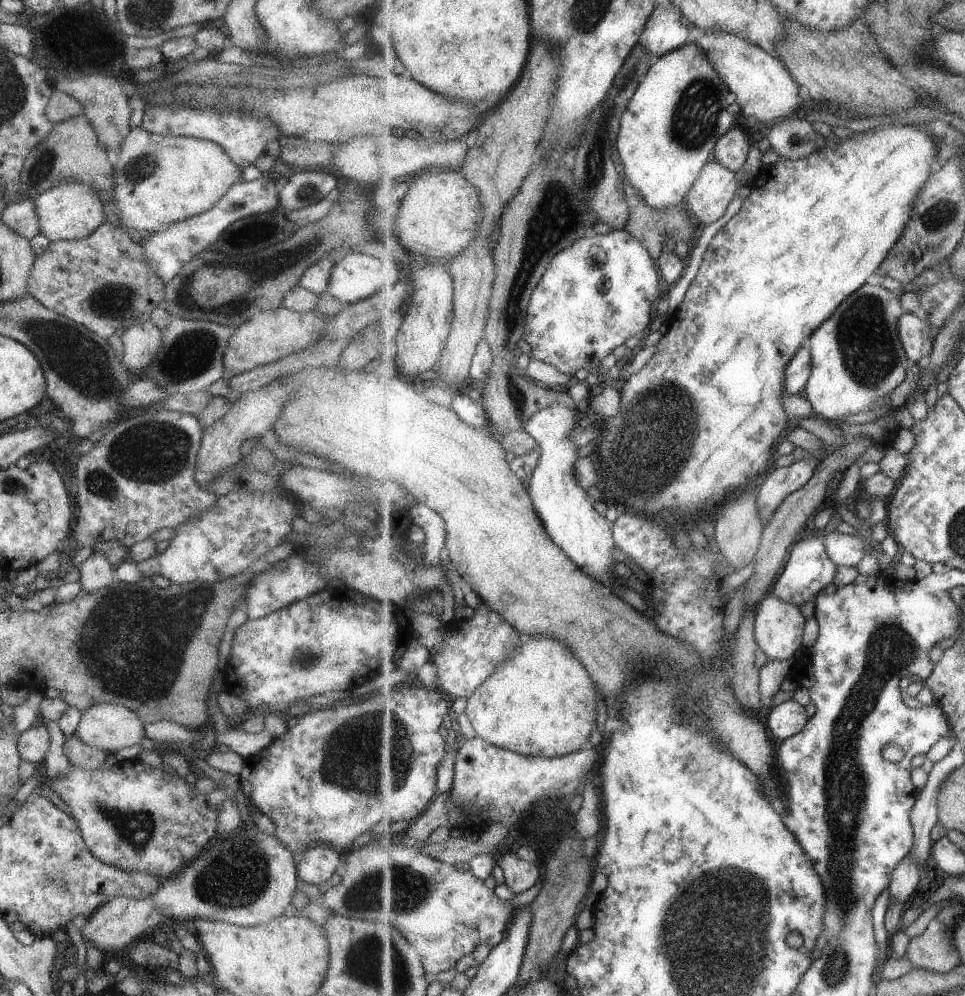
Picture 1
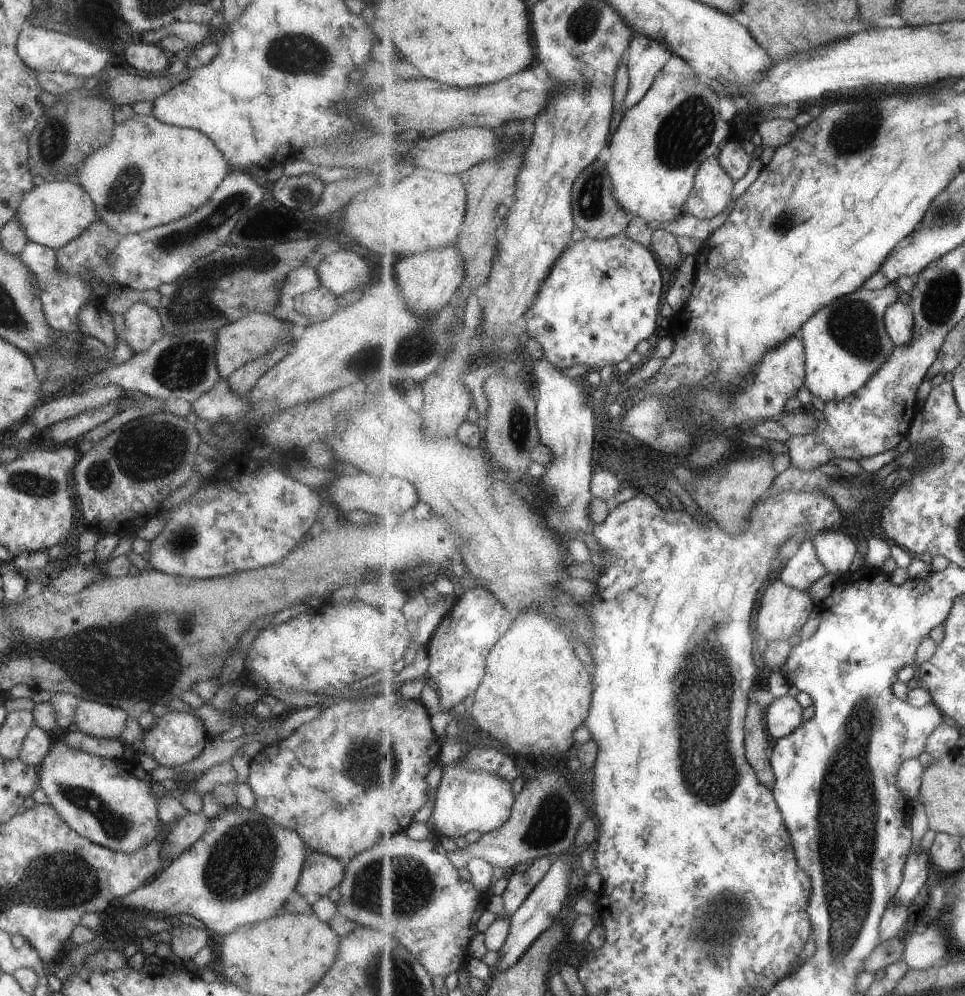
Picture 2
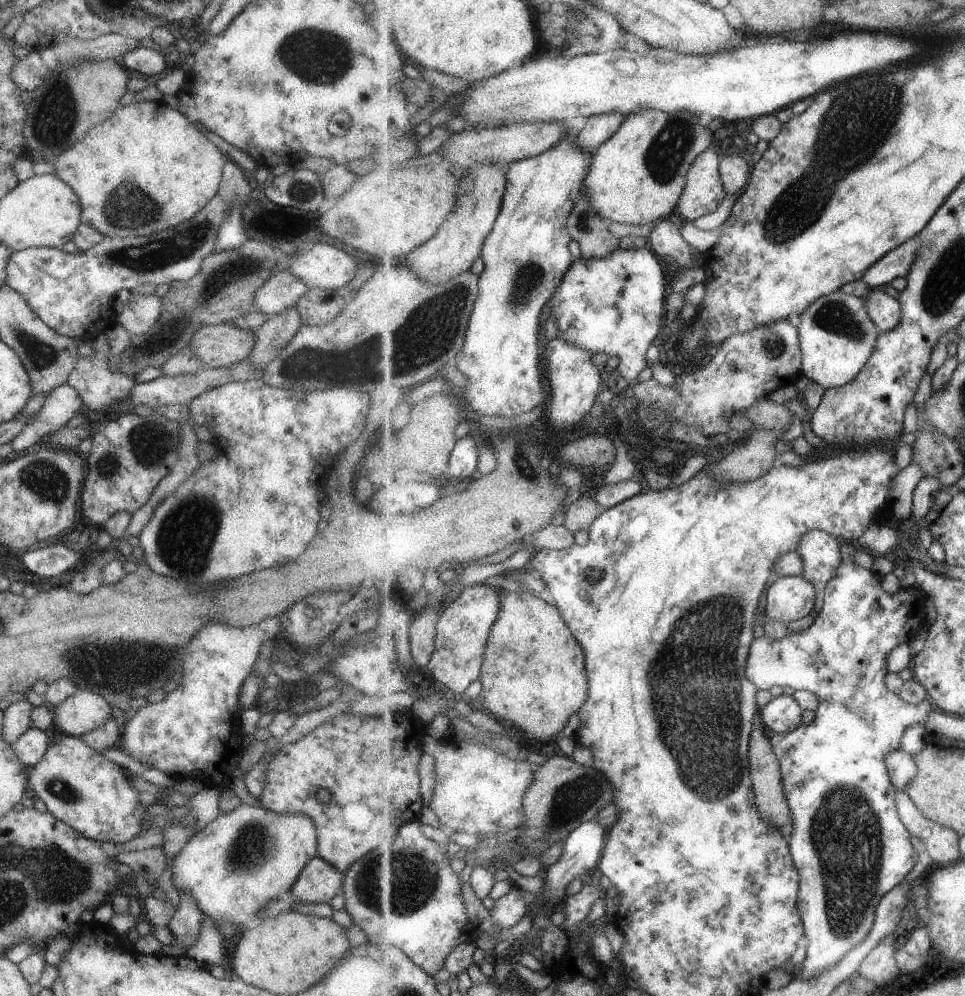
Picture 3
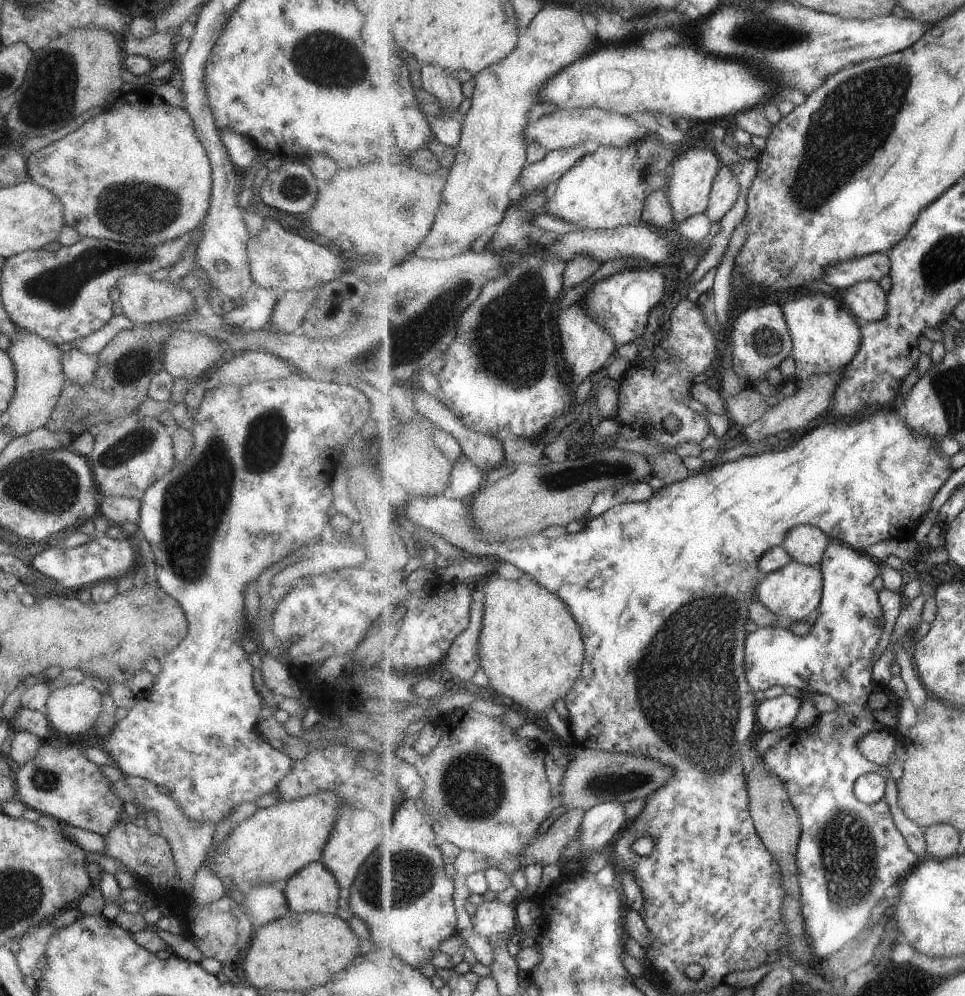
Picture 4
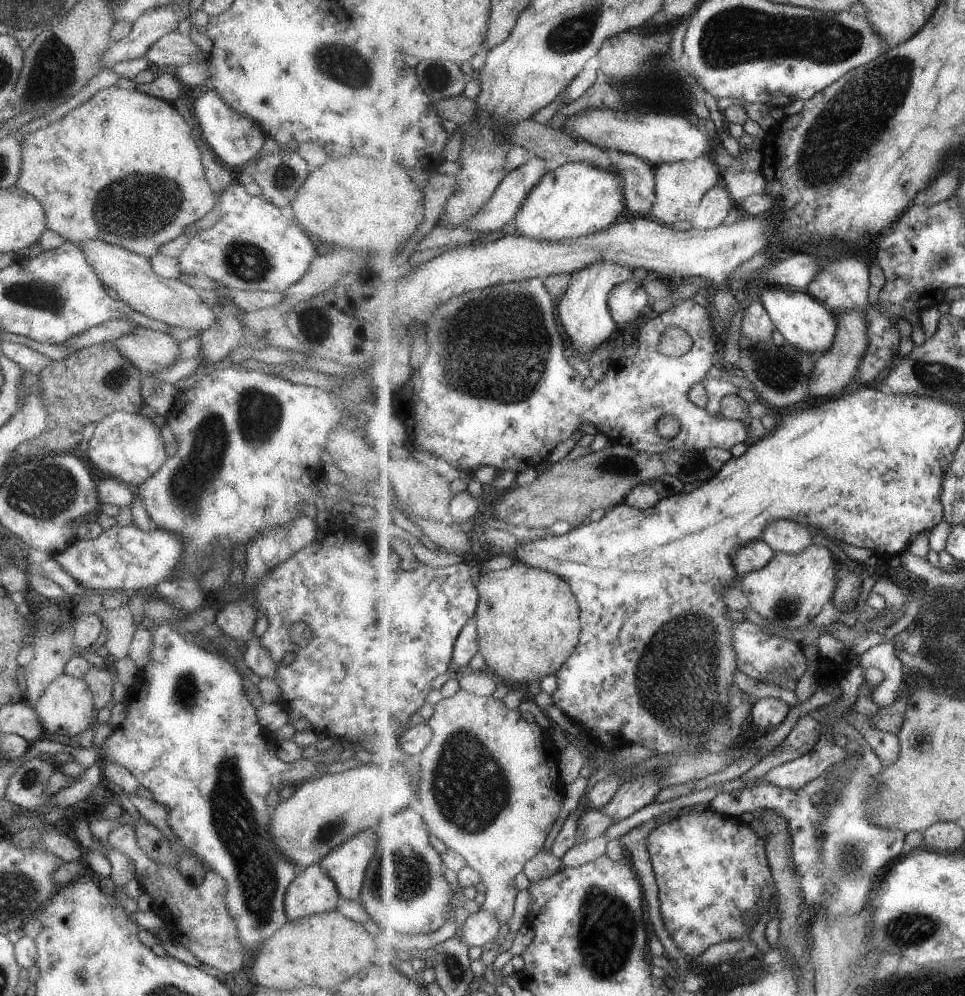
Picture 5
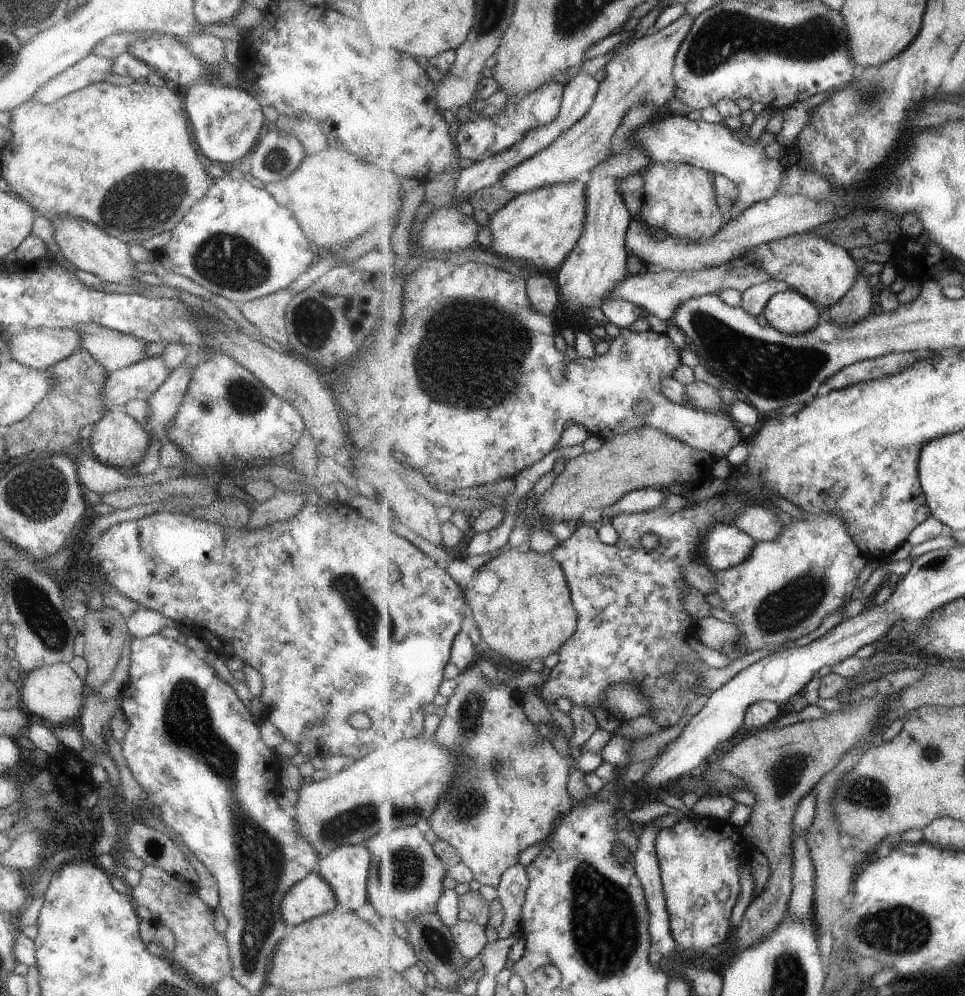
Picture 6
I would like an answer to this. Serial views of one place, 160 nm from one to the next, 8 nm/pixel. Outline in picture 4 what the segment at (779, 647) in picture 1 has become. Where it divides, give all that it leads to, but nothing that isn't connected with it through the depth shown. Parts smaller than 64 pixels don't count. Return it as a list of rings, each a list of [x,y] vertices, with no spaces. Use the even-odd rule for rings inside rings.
[[[793,561],[781,571],[764,576],[756,592],[757,598],[779,618],[787,617],[791,621],[805,621],[815,608],[821,608],[823,591],[824,576],[822,570]]]

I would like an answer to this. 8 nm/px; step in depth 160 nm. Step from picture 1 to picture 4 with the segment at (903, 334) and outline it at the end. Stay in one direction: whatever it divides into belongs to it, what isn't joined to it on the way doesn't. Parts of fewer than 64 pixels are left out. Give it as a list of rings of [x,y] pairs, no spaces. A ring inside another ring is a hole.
[[[874,280],[838,290],[837,298],[860,320],[866,323],[882,321],[890,310],[888,293]]]

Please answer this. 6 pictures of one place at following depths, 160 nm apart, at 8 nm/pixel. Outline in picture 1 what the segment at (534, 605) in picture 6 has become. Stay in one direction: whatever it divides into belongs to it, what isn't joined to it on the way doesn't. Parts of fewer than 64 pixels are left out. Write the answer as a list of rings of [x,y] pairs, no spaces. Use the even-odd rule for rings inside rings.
[[[523,634],[522,637],[521,652],[513,654],[507,664],[499,666],[468,700],[465,713],[476,736],[498,748],[508,749],[527,757],[557,758],[580,752],[588,747],[587,740],[591,738],[597,724],[599,690],[595,682],[591,680],[587,668],[559,640],[529,634]]]

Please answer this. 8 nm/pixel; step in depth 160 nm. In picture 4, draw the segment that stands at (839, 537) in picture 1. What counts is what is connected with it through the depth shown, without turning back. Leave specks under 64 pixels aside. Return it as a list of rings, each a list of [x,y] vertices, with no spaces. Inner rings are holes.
[[[799,525],[790,530],[782,546],[791,553],[795,561],[819,569],[831,542],[830,536],[821,528]]]

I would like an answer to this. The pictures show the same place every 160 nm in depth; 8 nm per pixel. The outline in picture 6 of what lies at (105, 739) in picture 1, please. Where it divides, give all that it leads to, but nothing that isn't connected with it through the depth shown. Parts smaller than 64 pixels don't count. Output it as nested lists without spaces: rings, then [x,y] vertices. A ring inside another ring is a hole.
[[[67,663],[33,669],[26,675],[21,675],[21,680],[20,700],[25,710],[44,719],[51,726],[76,726],[87,690],[84,679],[80,679]]]

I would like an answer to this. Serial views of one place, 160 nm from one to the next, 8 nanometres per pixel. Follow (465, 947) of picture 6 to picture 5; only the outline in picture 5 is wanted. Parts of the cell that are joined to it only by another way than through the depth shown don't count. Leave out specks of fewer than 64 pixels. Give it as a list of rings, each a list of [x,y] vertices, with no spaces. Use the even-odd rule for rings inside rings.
[[[488,910],[469,915],[461,927],[461,940],[471,946],[483,948],[488,942],[495,941],[504,932],[502,922]]]

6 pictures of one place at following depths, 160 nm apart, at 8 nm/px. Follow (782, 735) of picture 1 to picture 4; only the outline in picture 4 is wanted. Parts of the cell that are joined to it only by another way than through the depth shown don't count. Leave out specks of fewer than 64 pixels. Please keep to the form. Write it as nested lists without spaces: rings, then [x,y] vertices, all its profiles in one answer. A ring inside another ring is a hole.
[[[784,693],[772,699],[764,699],[758,705],[758,722],[763,731],[779,732],[785,726],[793,726],[802,710],[802,698]]]

